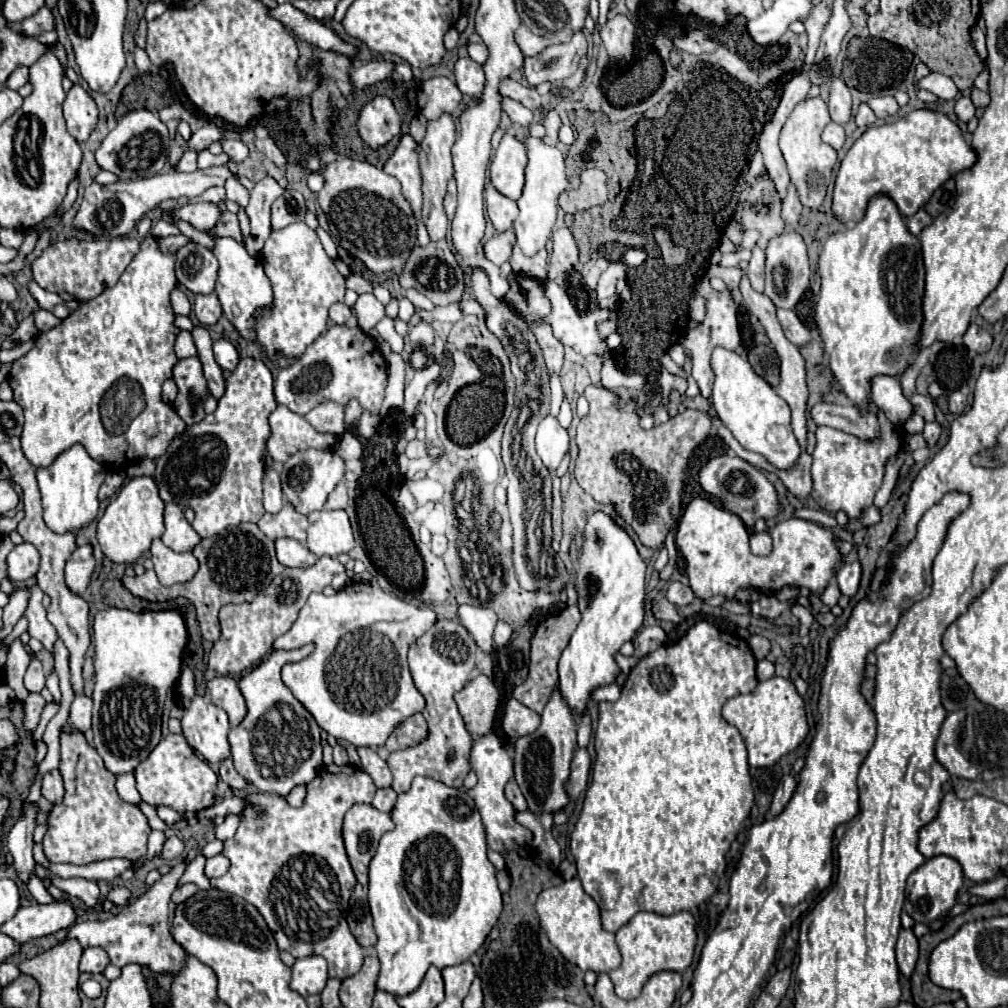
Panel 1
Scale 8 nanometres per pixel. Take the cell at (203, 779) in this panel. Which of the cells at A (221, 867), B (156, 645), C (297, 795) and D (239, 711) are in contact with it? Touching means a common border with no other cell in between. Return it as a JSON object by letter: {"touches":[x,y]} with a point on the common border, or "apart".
{"A":"apart","B":{"touches":[148,754]},"C":"apart","D":"apart"}

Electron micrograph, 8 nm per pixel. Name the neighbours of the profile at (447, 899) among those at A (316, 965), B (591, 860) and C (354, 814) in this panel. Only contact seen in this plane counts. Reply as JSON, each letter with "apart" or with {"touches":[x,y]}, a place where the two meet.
{"A":"apart","B":"apart","C":{"touches":[377,846]}}

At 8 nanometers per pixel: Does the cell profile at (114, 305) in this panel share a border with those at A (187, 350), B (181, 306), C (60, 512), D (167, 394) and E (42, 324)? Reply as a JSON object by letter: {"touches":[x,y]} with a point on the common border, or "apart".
{"A":{"touches":[174,345]},"B":{"touches":[170,302]},"C":{"touches":[68,449]},"D":{"touches":[161,393]},"E":{"touches":[51,328]}}

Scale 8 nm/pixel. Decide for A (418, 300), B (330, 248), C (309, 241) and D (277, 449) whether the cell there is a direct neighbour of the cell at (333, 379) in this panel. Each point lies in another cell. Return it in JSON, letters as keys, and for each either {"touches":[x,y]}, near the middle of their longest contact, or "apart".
{"A":"apart","B":"apart","C":{"touches":[313,340]},"D":{"touches":[291,410]}}

